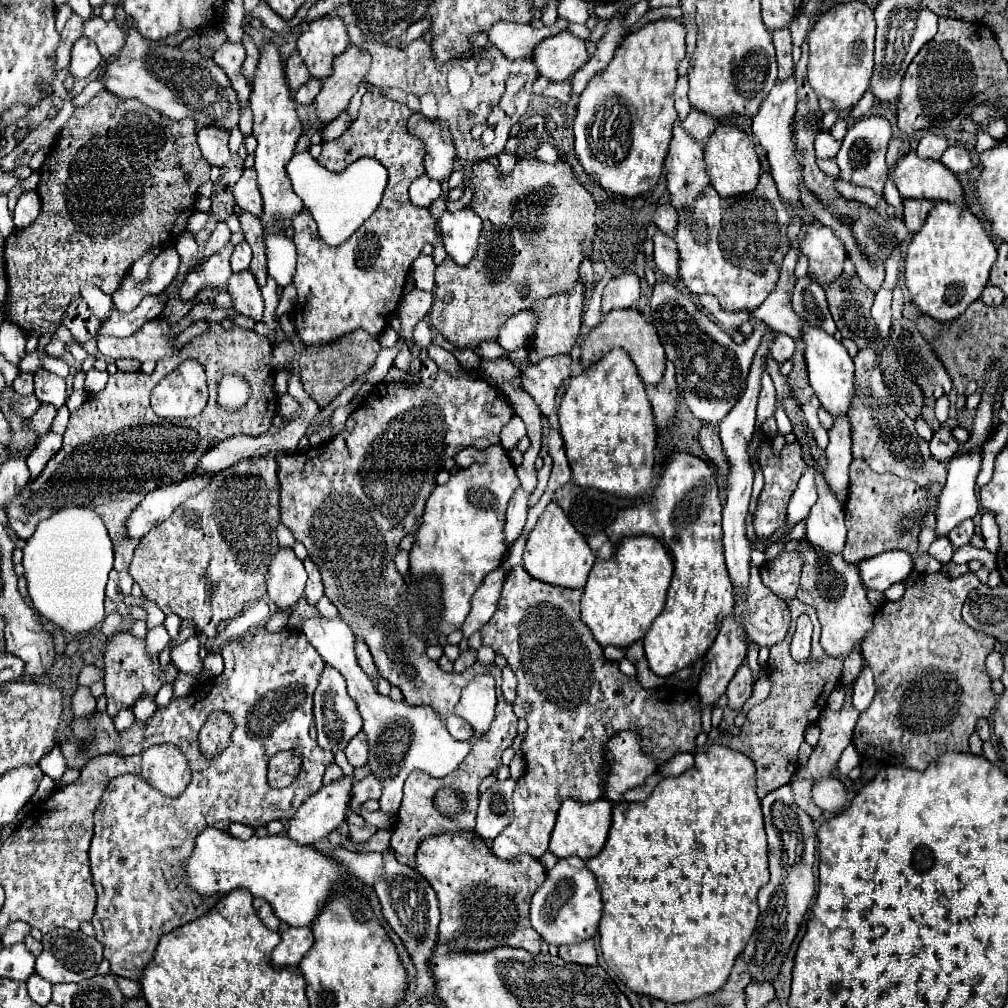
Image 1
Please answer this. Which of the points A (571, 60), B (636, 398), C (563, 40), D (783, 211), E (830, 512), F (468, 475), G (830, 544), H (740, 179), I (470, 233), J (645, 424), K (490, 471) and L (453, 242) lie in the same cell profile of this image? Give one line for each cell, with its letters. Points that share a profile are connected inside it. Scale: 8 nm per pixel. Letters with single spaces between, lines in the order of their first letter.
A C
B J
D
E G
F K
H
I L

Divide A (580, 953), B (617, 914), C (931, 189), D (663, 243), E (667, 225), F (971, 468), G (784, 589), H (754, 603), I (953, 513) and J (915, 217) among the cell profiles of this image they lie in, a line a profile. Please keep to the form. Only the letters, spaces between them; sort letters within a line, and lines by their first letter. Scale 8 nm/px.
A
B
C
D
E
F I
G
H
J

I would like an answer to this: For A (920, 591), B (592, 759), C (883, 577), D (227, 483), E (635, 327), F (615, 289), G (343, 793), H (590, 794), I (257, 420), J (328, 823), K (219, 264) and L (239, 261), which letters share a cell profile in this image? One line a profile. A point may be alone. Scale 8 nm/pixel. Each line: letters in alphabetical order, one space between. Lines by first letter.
A
B H
C
D
E
F
G J
I
K
L

